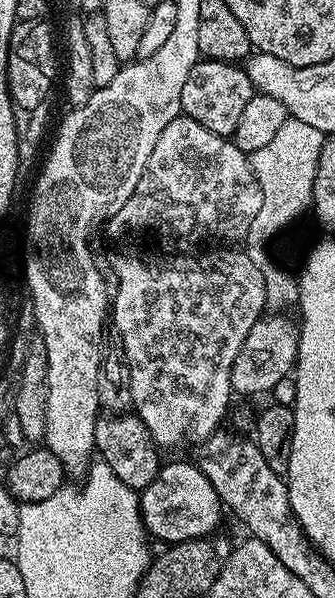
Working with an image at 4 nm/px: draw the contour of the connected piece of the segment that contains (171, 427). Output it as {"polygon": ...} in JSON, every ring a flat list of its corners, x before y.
{"polygon":[[182,114,171,122,167,122,167,127,163,130,163,134,159,134,159,142,155,142,155,150,151,150,151,158,147,158,147,166,143,170,143,178,139,178,139,186,135,186,135,194,131,194,131,198,127,198,127,202,123,202,123,210,119,210,119,214,115,214,107,222,107,229,109,228,109,256,113,259,113,272,117,275,117,293,112,293,111,296,111,324,118,328,120,334,123,334,123,350,126,351,130,370,131,398,133,399,132,411,146,423,147,429,151,432,151,438,154,439,161,450,181,448,184,444,200,445,222,427,221,419,224,418,225,411,229,408,229,396,232,397,234,395,234,390,231,386,231,366,235,362,235,354,239,354,239,350,243,346,243,338,247,338,247,334,251,334,251,326,255,326,255,322,261,319,267,308,262,274,249,261,249,257,243,254,242,249,237,249,237,235,240,232,247,231,249,223,252,225,256,221,262,206,263,190,259,190,259,182,251,170,247,153,239,150,239,146,235,146,232,139,219,134,211,134,211,130,207,130,207,126,199,126,199,122,195,122,191,117]]}

